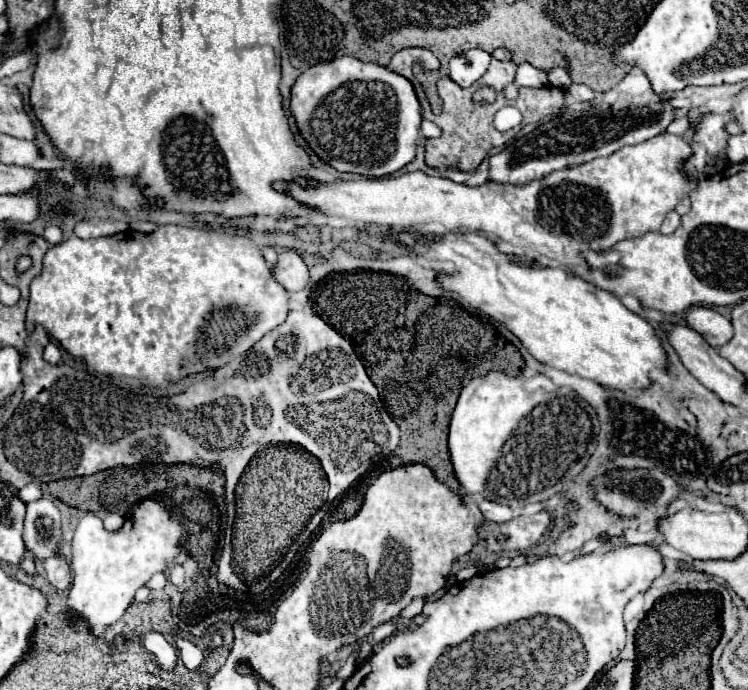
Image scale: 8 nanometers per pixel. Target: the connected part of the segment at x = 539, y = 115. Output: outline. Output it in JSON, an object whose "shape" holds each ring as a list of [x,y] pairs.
{"shape":[[[544,86],[544,88],[520,88],[518,100],[514,100],[514,106],[522,112],[524,120],[520,128],[526,124],[538,122],[548,114],[558,114],[566,106],[566,94],[560,88]]]}

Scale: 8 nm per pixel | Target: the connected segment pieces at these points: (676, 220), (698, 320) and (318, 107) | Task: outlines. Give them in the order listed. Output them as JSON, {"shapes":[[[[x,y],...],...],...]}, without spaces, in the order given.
{"shapes":[[[[668,212],[662,226],[660,226],[660,234],[672,234],[678,228],[678,224],[680,224],[680,214]]],[[[692,306],[686,322],[692,330],[696,330],[712,348],[720,348],[732,338],[732,324],[728,318],[718,314],[712,308],[704,306]]],[[[350,56],[340,60],[316,64],[300,74],[292,86],[290,110],[296,116],[302,138],[312,150],[334,166],[338,172],[356,172],[368,178],[380,178],[398,172],[402,166],[414,160],[416,140],[422,124],[422,104],[416,96],[412,82],[380,64],[366,64]]]]}

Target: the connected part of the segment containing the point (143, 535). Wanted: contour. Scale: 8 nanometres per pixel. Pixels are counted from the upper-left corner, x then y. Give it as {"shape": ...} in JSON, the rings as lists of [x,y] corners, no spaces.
{"shape":[[[144,498],[128,510],[124,524],[116,532],[108,532],[102,520],[88,512],[72,540],[72,584],[68,592],[68,610],[74,610],[80,618],[88,620],[96,636],[104,636],[104,630],[122,618],[128,606],[134,602],[136,590],[142,588],[156,572],[168,570],[174,558],[184,550],[182,540],[186,526],[176,518],[168,504],[158,498]]]}

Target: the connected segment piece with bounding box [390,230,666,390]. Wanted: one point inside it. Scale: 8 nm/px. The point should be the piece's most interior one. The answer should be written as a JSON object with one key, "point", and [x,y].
{"point":[565,322]}

